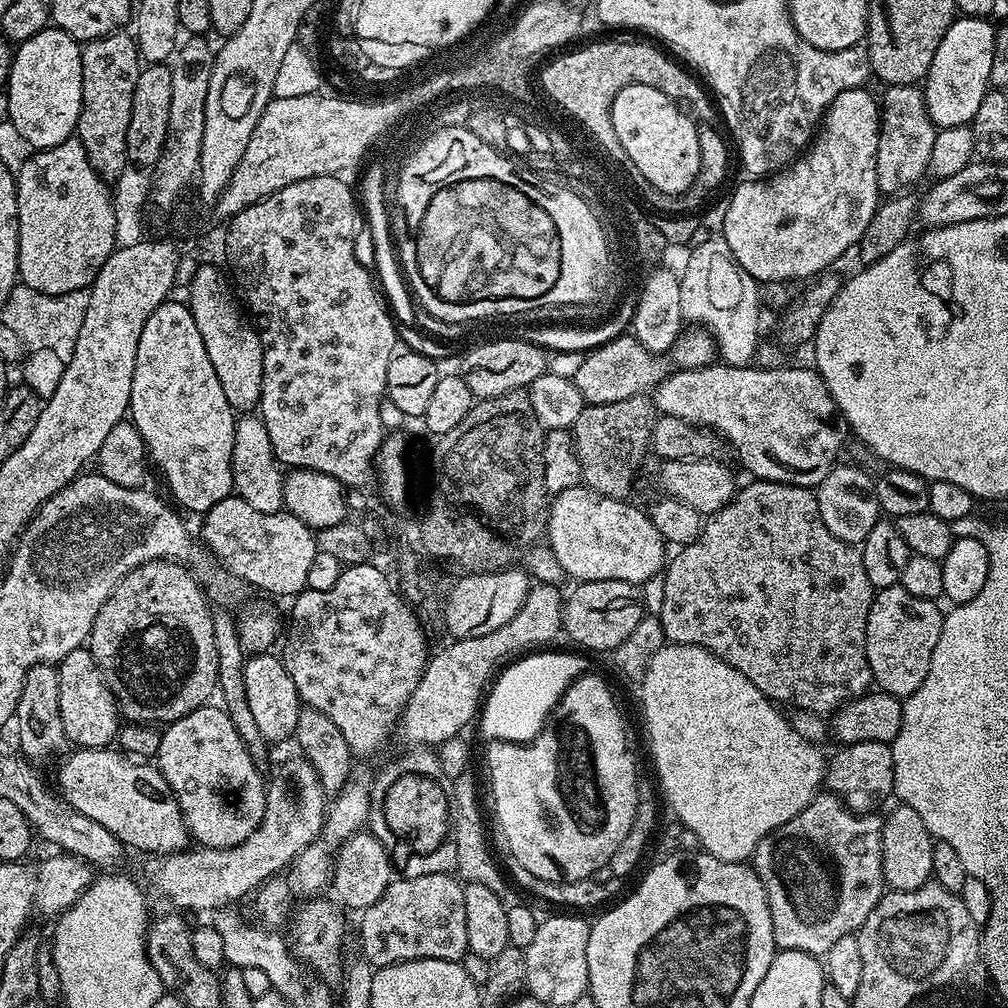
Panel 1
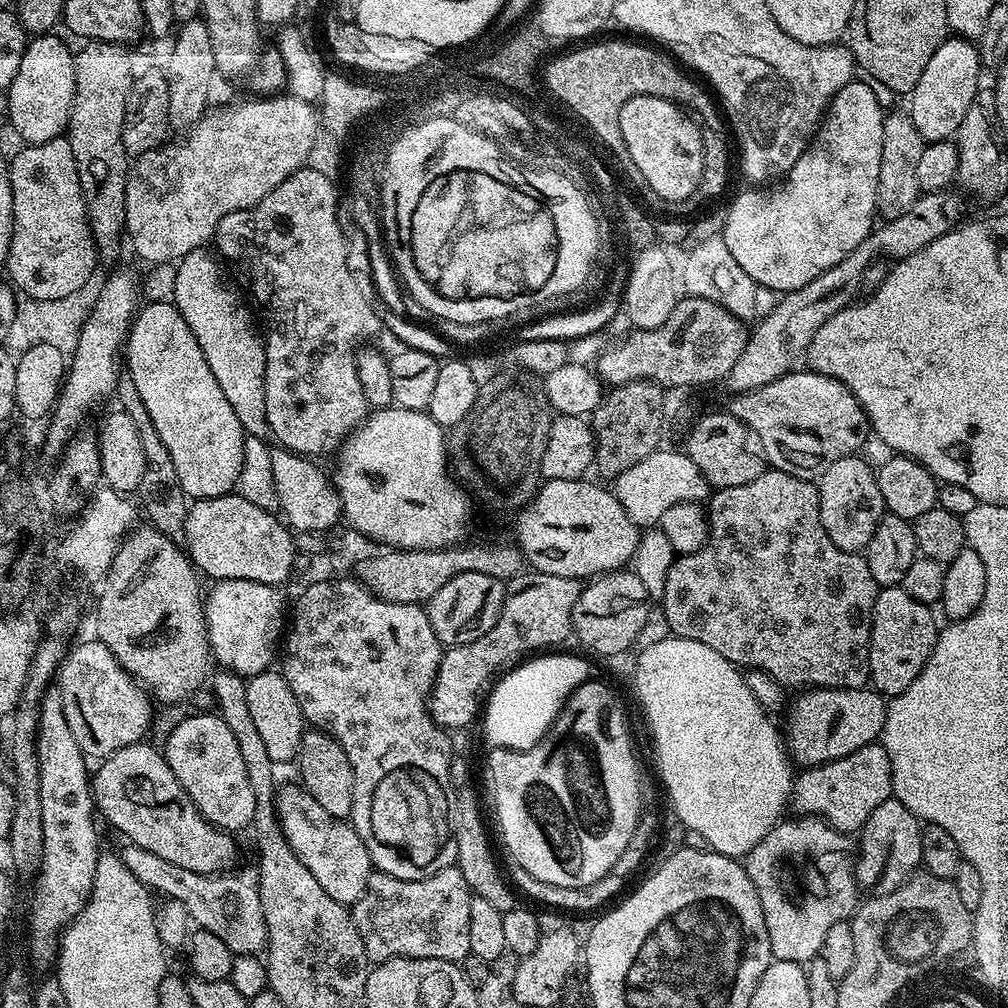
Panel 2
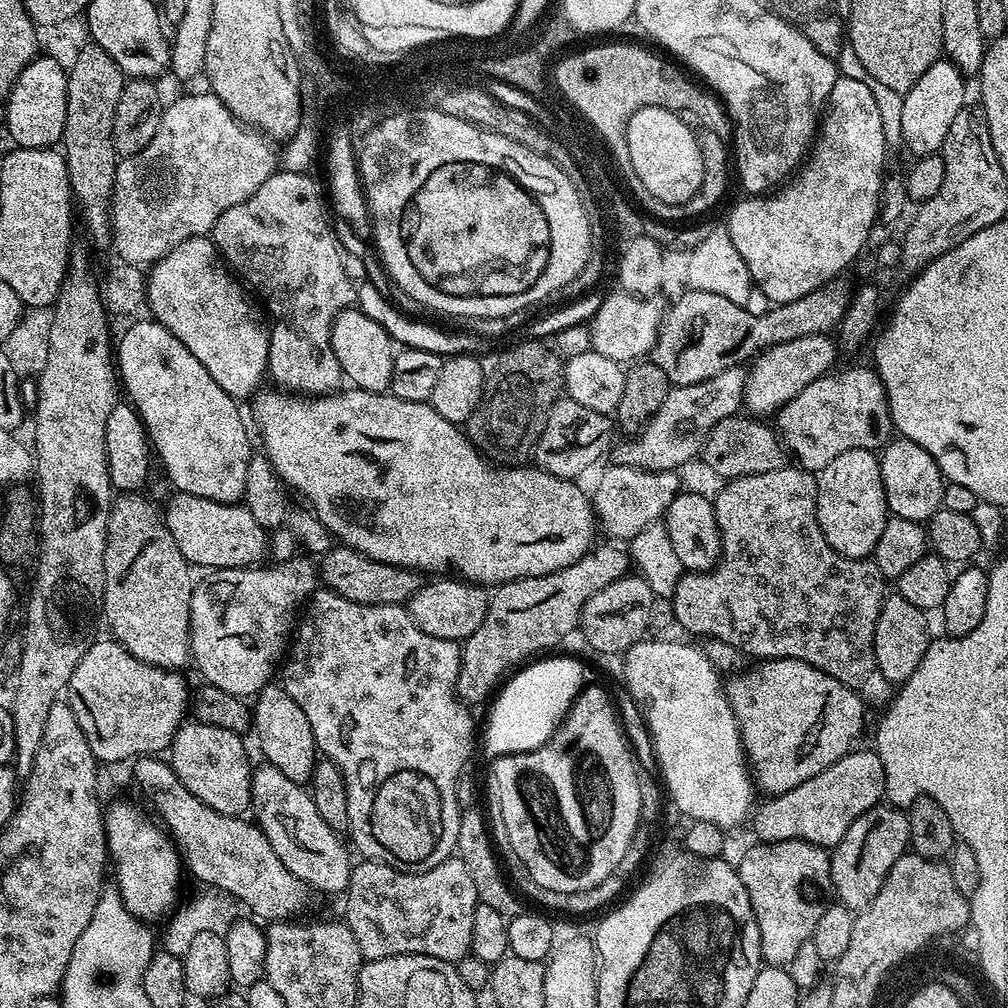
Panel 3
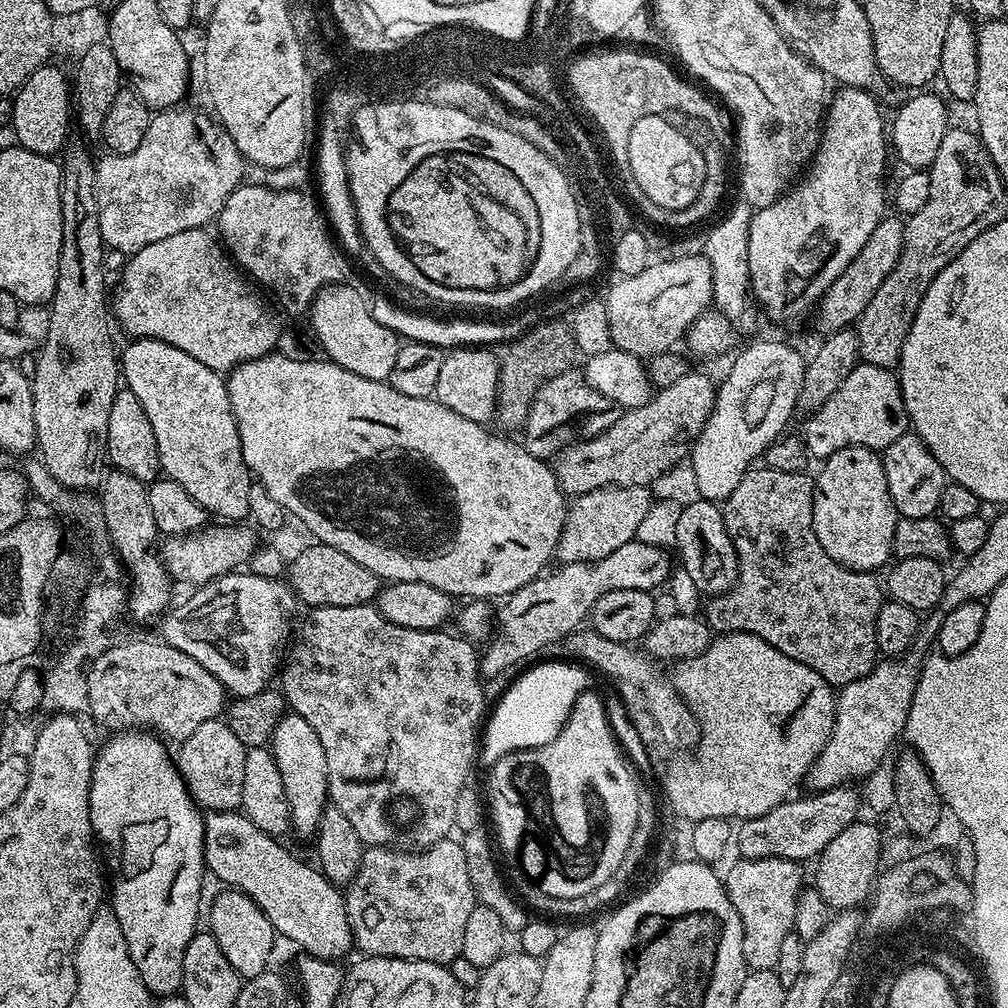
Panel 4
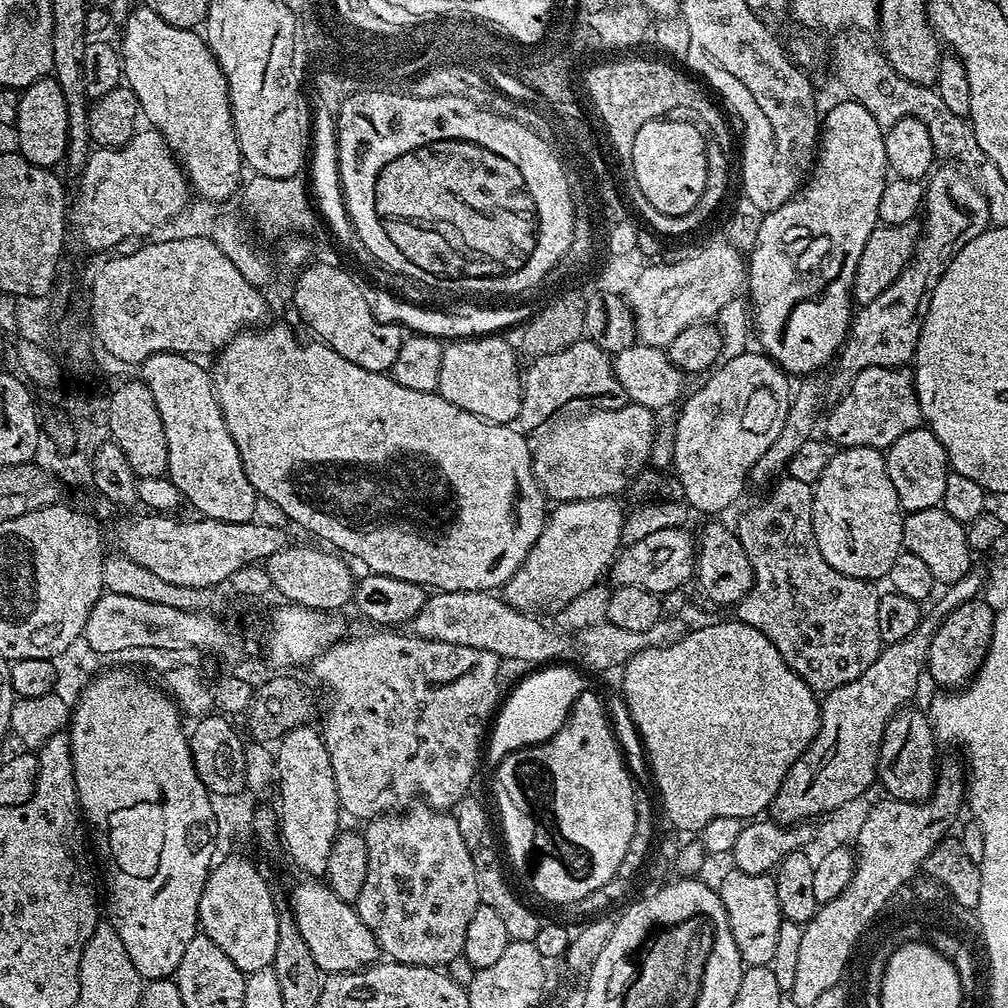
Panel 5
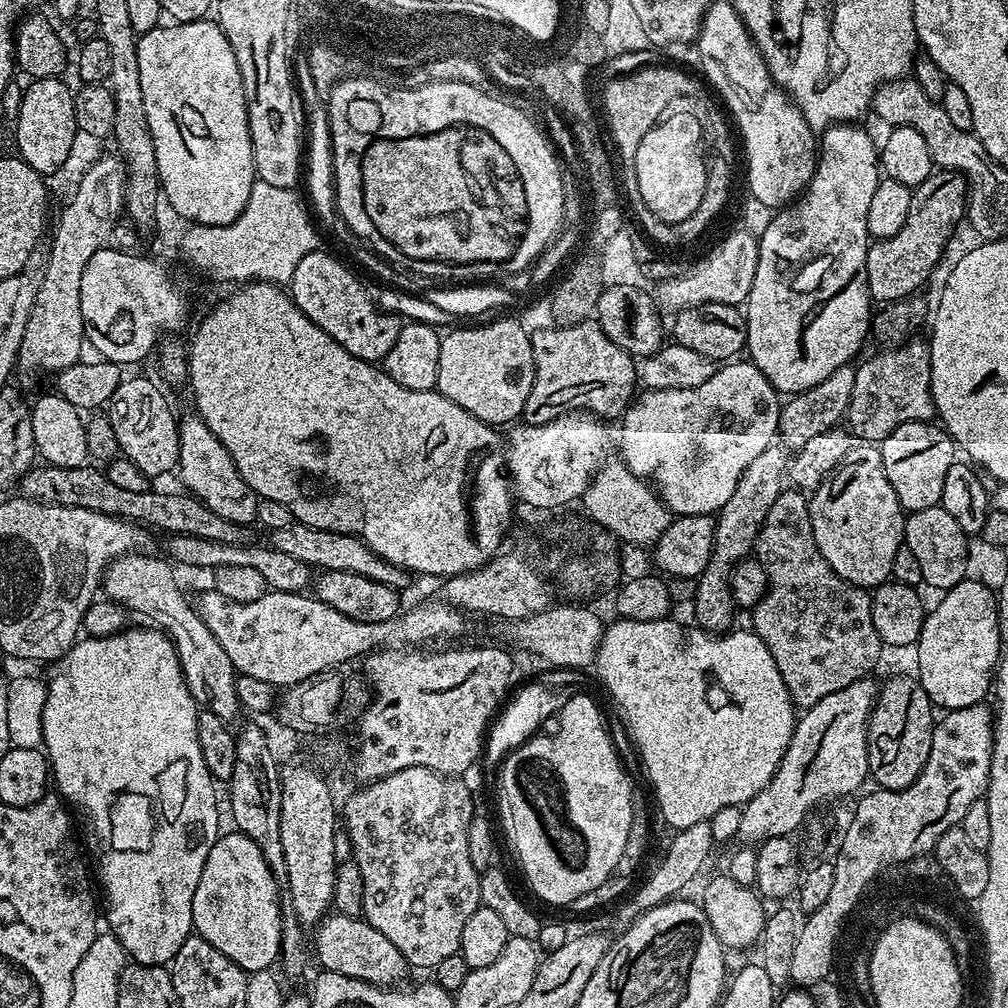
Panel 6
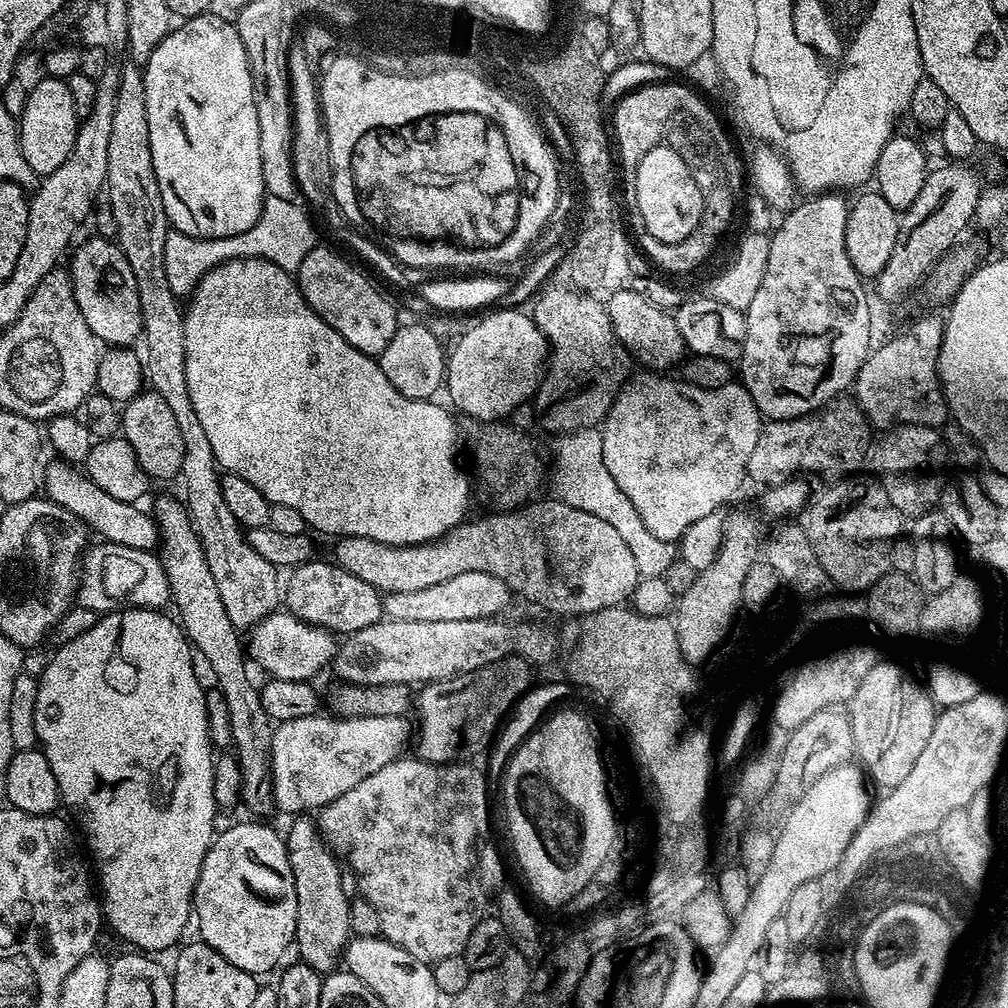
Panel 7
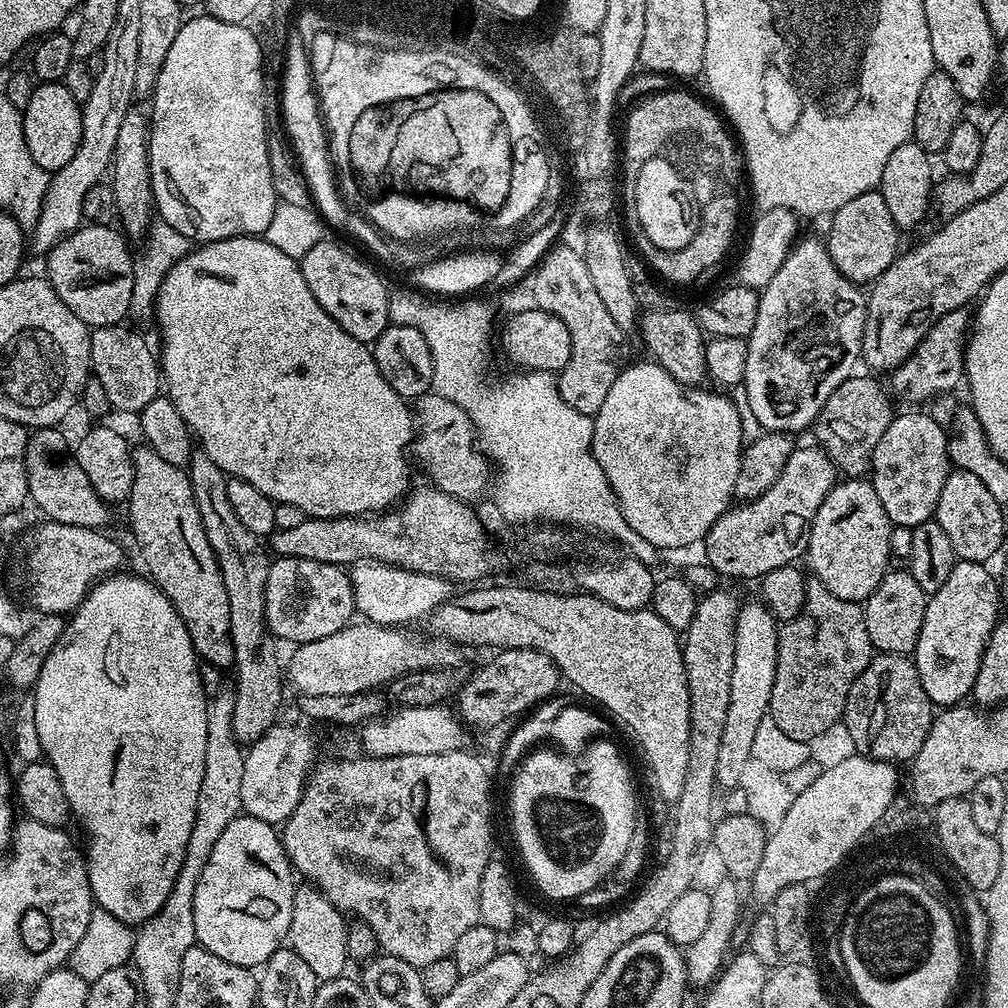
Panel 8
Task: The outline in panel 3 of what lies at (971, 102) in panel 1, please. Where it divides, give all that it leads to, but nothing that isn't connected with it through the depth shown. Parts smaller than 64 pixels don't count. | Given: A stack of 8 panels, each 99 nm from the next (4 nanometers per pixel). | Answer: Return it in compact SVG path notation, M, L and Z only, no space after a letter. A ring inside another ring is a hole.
M941 58L914 82L909 92L903 93L900 104L900 136L904 144L913 152L913 157L935 156L946 142L946 134L950 134L950 125L954 122L954 114L966 107L964 100L964 84L966 77L958 71L947 58Z

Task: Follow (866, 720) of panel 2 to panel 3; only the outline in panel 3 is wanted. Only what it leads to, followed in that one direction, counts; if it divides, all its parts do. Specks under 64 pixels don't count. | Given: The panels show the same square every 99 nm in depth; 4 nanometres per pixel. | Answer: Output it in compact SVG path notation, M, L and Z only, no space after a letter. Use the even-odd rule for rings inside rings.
M762 660L727 681L726 691L734 718L740 728L741 746L754 773L755 787L768 796L786 794L794 786L802 786L806 778L822 774L846 753L853 751L856 739L864 732L864 700L850 684L830 678L822 670L797 660Z

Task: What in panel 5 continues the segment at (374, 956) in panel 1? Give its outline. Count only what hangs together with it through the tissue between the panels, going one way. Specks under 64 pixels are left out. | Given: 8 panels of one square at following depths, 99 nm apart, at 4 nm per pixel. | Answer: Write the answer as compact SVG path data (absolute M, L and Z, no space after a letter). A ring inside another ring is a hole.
M409 807L404 810L409 812L401 811L399 814L381 814L367 821L365 828L368 829L363 829L362 835L370 866L366 866L366 882L362 886L362 894L358 894L354 902L354 907L358 918L366 922L381 953L389 961L443 969L463 953L466 926L470 918L474 918L474 910L481 902L472 861L473 849L468 848L466 842L462 842L455 815L448 810L419 807Z

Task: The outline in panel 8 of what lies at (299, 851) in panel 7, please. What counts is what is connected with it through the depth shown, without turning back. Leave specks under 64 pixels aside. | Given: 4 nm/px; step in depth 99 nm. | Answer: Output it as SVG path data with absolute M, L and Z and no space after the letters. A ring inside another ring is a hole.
M315 886L297 887L294 894L294 906L290 918L290 930L287 943L310 966L310 971L316 975L317 981L337 980L345 975L344 967L350 964L346 950L346 934L348 924L345 913L339 912Z

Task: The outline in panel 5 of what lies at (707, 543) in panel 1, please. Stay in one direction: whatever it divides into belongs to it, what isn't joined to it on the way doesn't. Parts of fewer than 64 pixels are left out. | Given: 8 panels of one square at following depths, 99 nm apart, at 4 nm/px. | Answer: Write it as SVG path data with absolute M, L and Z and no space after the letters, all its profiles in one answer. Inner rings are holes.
M785 475L775 481L765 491L769 492L753 508L746 509L741 514L740 521L734 524L736 536L742 542L742 550L746 550L752 567L752 588L746 594L746 598L742 598L734 605L734 616L735 619L741 620L746 626L754 626L754 630L766 634L766 638L770 638L770 642L774 642L778 654L782 654L786 666L790 666L790 670L794 670L794 674L798 674L798 678L802 678L802 682L806 682L811 686L813 692L827 694L833 692L838 686L846 686L846 682L854 682L854 678L858 678L858 674L862 674L862 670L866 670L866 666L870 666L870 662L874 662L878 658L882 647L882 641L878 634L878 602L881 593L876 592L877 585L873 581L850 578L846 574L834 570L834 566L830 566L830 562L826 562L826 558L822 558L822 550L818 550L818 542L814 538L814 522L812 521L814 498L812 497L812 489L813 485L798 482L798 478Z

